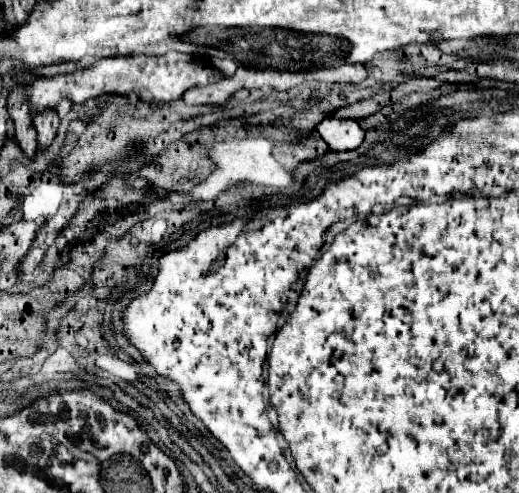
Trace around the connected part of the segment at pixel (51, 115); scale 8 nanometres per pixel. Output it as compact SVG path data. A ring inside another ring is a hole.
M38 111L38 115L34 115L34 127L38 131L38 143L42 149L46 149L58 131L60 119L56 111Z

